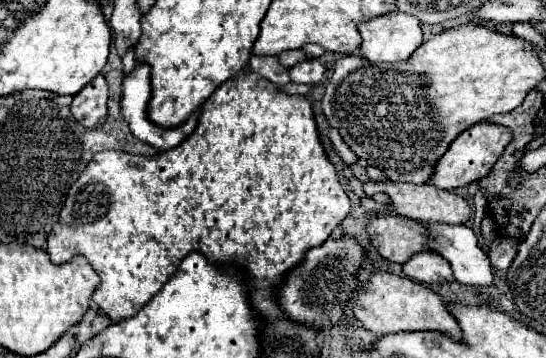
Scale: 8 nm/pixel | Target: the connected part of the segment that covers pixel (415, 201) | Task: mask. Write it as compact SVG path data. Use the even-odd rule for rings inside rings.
M366 181L364 183L364 191L366 195L376 195L376 193L386 193L390 197L390 201L394 203L394 213L406 217L406 219L414 219L414 221L422 221L422 223L450 223L450 225L462 225L468 221L470 215L470 207L468 203L458 197L454 191L446 191L446 189L438 189L434 185L412 185L412 183L396 183L396 181Z

